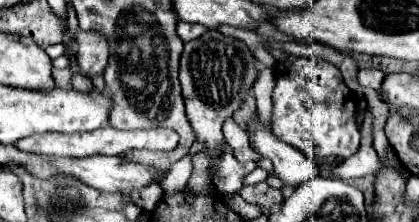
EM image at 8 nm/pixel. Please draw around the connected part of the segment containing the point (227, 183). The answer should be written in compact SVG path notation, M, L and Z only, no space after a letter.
M224 151L220 155L220 161L217 164L217 173L214 178L214 184L219 193L222 195L234 195L240 191L242 187L242 179L244 175L248 175L250 171L254 171L256 163L248 161L248 163L240 163L234 159L232 153Z

